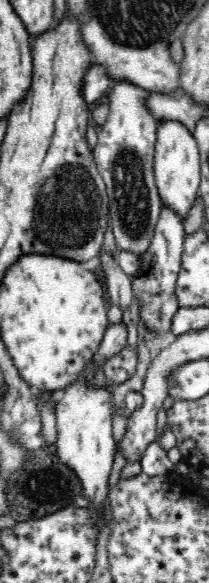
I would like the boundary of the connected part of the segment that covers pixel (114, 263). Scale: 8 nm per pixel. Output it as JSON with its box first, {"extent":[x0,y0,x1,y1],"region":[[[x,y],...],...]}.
{"extent":[98,248,132,310],"region":[[[116,248],[114,255],[105,255],[102,251],[98,254],[102,271],[104,271],[104,279],[106,279],[106,288],[112,305],[119,306],[122,310],[128,310],[132,304],[132,285],[128,275],[120,269],[118,265],[119,251]]]}

